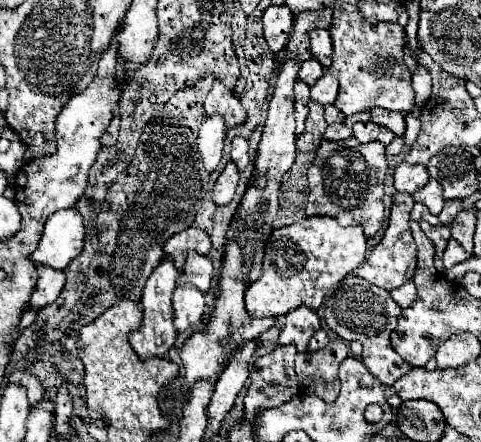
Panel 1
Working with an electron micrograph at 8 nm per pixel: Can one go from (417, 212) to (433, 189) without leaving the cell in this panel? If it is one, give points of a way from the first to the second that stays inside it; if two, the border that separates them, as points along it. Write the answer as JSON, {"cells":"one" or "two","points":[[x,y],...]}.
{"cells":"two","points":[[415,202],[424,203],[424,205],[428,207],[432,215],[438,216]]}

